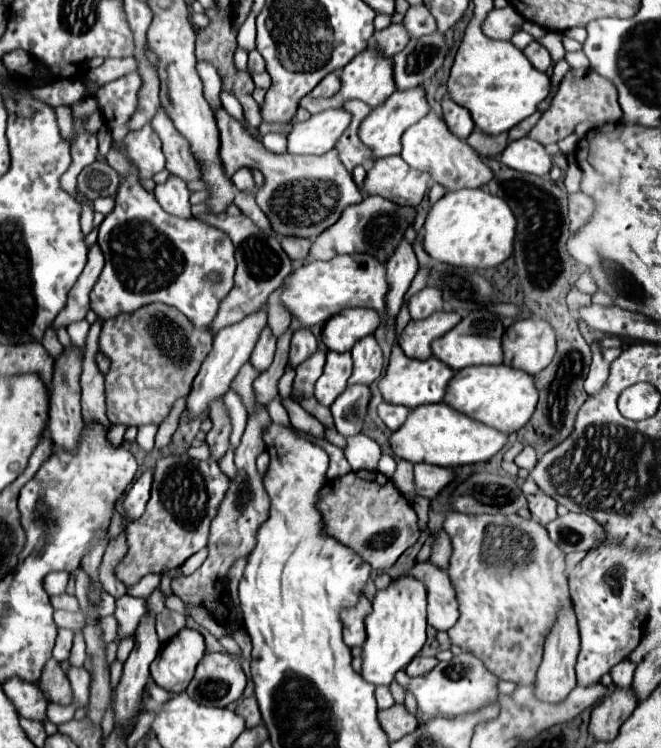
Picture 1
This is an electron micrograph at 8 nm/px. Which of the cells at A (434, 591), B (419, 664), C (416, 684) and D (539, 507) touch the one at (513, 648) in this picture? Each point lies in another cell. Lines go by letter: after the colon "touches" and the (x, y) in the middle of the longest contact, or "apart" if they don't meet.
A: touches (455, 598)
B: apart
C: touches (483, 663)
D: touches (537, 521)

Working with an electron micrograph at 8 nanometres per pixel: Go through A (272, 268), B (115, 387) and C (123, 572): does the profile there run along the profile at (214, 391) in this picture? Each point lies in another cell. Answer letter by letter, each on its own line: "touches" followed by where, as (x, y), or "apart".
A: touches (238, 320)
B: touches (201, 364)
C: touches (210, 403)

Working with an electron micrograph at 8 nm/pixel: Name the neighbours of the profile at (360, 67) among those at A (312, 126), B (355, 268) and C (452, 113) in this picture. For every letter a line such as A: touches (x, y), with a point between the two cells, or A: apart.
A: touches (325, 109)
B: apart
C: apart

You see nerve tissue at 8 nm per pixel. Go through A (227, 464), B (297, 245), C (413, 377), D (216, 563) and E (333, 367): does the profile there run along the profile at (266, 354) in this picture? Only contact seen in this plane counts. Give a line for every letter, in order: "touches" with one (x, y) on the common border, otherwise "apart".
A: apart
B: apart
C: apart
D: touches (273, 356)
E: apart

